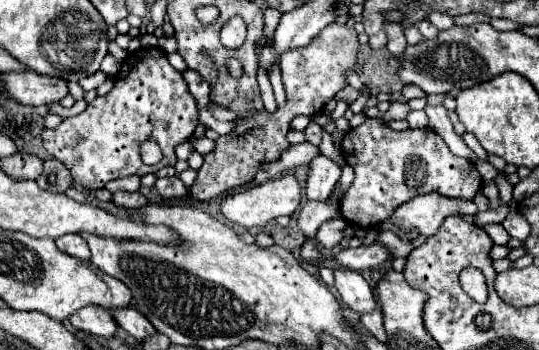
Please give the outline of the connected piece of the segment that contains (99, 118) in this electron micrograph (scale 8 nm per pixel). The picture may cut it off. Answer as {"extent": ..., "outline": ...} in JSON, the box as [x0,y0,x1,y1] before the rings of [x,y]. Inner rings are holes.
{"extent":[43,48,199,190],"outline":[[[141,48],[133,54],[129,54],[127,60],[123,60],[121,70],[115,76],[115,86],[109,94],[97,96],[87,106],[85,112],[81,112],[79,116],[73,116],[73,118],[65,118],[57,128],[51,128],[51,130],[45,128],[43,144],[53,158],[61,160],[69,168],[73,182],[77,182],[89,190],[99,190],[105,186],[105,182],[115,180],[115,178],[125,178],[131,174],[145,176],[149,172],[161,170],[163,166],[173,166],[177,162],[175,146],[189,140],[193,136],[197,124],[199,124],[199,108],[197,108],[195,98],[187,90],[187,84],[185,84],[181,72],[175,70],[167,62],[167,56],[161,48]],[[145,140],[155,140],[161,146],[163,160],[159,164],[153,164],[153,166],[143,164],[139,146]]]}

